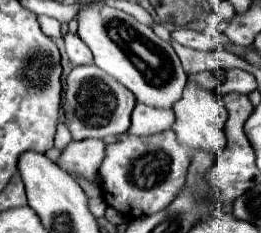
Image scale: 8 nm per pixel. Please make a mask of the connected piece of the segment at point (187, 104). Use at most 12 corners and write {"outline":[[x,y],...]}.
{"outline":[[187,81],[173,105],[177,139],[193,149],[225,151],[227,109]]}

